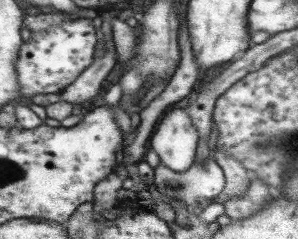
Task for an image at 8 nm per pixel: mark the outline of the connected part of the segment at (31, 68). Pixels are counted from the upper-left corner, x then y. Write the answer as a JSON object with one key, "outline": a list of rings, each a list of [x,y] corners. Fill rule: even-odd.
{"outline":[[[78,17],[78,20],[70,21],[68,24],[32,31],[28,43],[24,43],[17,62],[19,82],[23,86],[21,91],[24,96],[60,94],[93,63],[97,42],[96,28],[91,20],[84,17]]]}

